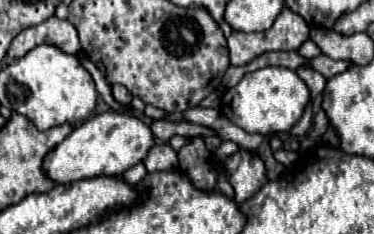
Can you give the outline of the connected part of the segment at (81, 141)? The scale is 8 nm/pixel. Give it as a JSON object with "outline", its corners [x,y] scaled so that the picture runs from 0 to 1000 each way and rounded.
{"outline":[[[289,470],[203,538],[187,564],[187,581],[176,581],[166,615],[155,615],[155,632],[123,658],[123,684],[112,692],[112,726],[150,786],[176,786],[251,752],[326,752],[342,718],[353,718],[358,701],[390,675],[412,607],[417,598],[401,547],[380,513],[348,487]]]}

